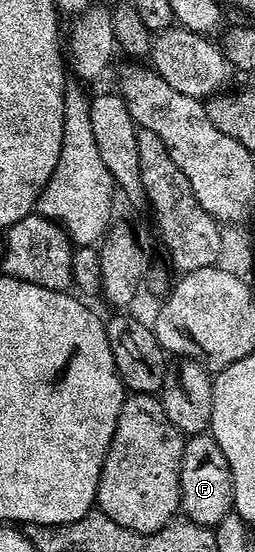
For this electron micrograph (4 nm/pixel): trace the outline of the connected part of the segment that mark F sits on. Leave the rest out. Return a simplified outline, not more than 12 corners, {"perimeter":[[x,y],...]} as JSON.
{"perimeter":[[208,432],[187,437],[179,511],[221,524],[233,508],[230,466]]}

